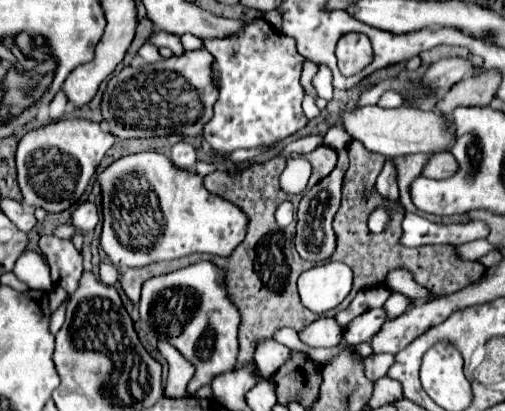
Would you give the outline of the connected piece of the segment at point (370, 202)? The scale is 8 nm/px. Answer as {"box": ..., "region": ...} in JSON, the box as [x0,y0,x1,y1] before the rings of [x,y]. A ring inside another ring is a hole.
{"box":[326,140,485,318],"region":[[[353,140],[349,144],[349,170],[345,174],[345,184],[343,184],[343,202],[341,202],[341,210],[333,222],[333,230],[337,236],[337,250],[331,256],[333,262],[343,262],[347,264],[353,274],[355,274],[355,282],[348,297],[326,315],[334,318],[337,312],[346,309],[361,288],[371,288],[371,286],[379,286],[383,284],[385,276],[393,270],[393,268],[407,268],[415,274],[417,282],[427,286],[429,290],[433,290],[435,294],[453,294],[459,292],[463,288],[467,288],[469,284],[479,280],[479,270],[481,270],[481,278],[485,274],[485,266],[481,262],[463,262],[453,246],[421,246],[421,248],[403,248],[401,246],[402,221],[405,209],[398,201],[392,204],[391,222],[389,228],[383,234],[371,234],[367,228],[367,218],[371,214],[373,208],[377,206],[385,206],[390,210],[390,202],[384,199],[375,187],[376,179],[385,164],[385,156],[375,154],[375,152],[367,152],[363,148],[363,144],[359,140]],[[353,176],[356,176],[353,182]],[[365,274],[379,274],[379,276],[365,276]]]}

